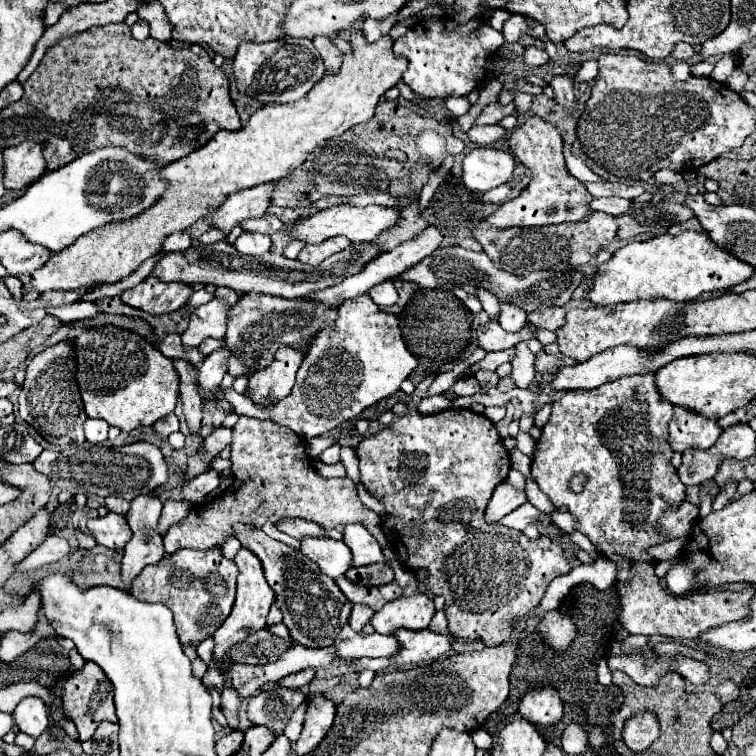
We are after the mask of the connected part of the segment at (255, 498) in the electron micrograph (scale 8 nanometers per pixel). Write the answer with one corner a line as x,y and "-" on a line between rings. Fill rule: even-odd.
240,416
234,426
234,440
230,446
230,470
234,474
232,488
224,490
218,498
206,502
206,506
194,506
186,520
172,526
164,534
166,554
176,552
178,548
220,548
228,536
234,536
234,524
248,524
260,528
264,522
278,524
284,518
302,518
316,522
324,528
362,522
366,524
366,528
370,528
370,532
374,532
382,548
388,548
390,542
380,528
380,518
360,502
356,484
350,478
318,476
312,458
306,454
304,444
306,442
294,436
294,432
270,420

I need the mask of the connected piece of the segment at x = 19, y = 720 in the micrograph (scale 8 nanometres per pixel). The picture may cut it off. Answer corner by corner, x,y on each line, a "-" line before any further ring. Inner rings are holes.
28,696
24,698
16,710
14,710
14,722
20,732
38,738
50,724
50,714
48,706
38,698
38,696

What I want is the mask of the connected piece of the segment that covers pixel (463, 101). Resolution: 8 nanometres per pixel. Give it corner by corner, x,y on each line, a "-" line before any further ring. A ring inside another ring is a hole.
450,96
444,101
444,104
456,118
466,114
471,107
467,97

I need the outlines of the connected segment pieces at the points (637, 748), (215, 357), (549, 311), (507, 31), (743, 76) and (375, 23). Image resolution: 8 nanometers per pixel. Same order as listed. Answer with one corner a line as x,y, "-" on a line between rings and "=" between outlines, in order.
638,712
626,720
622,738
632,752
646,752
660,734
660,724
652,712
=
222,346
220,352
212,352
202,366
198,368
198,386
206,392
206,400
216,400
218,386
226,374
226,348
=
540,308
528,314
528,322
532,322
538,328
558,332
564,326
564,314
564,308
=
512,14
504,22
502,34
504,34
504,38
506,38
508,44
516,44
522,36
532,36
532,38
538,38
538,40
546,42
546,34
544,34
542,24
536,22
536,20
526,18
526,16
518,16
518,14
=
737,68
730,77
726,80
725,85
730,88
730,90
741,93
746,82
749,80
749,75
746,72
742,72
=
390,16
390,20
364,20
362,24
362,34
364,34
364,40
366,42
376,42
378,38
386,36
390,32
390,28
394,26
396,22
396,16

